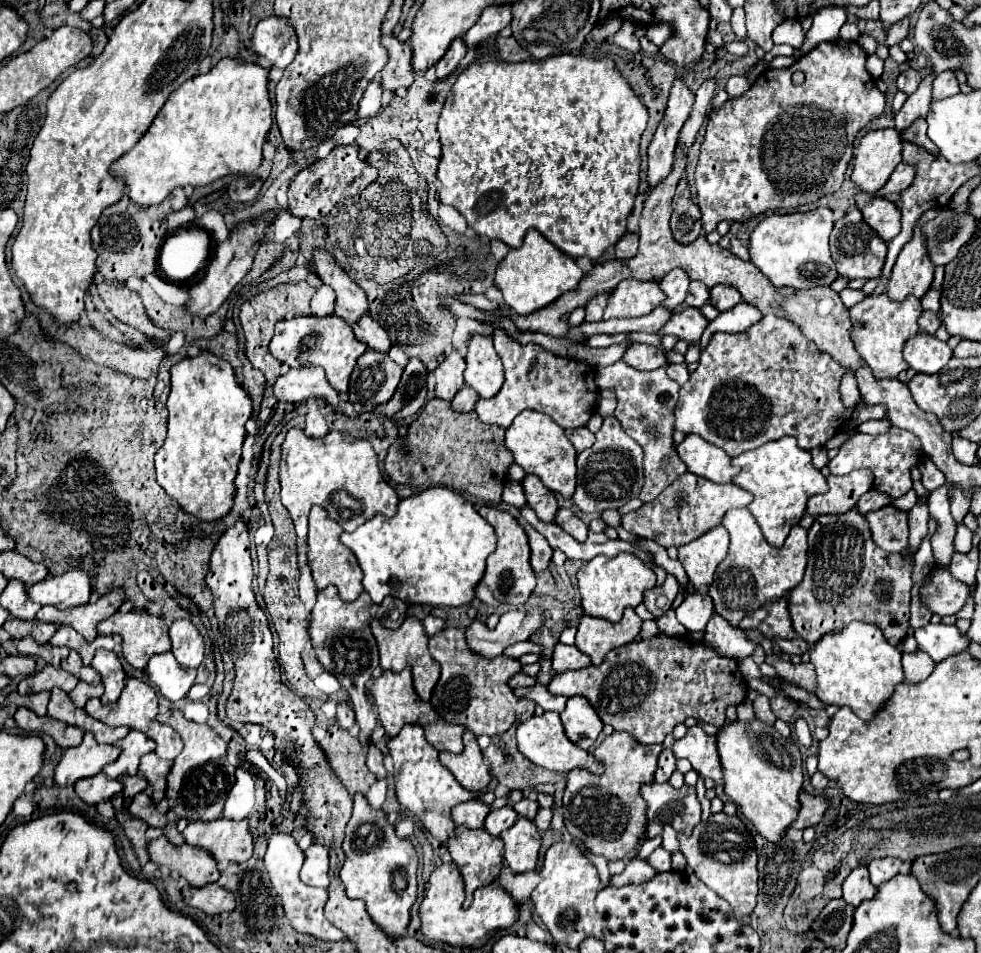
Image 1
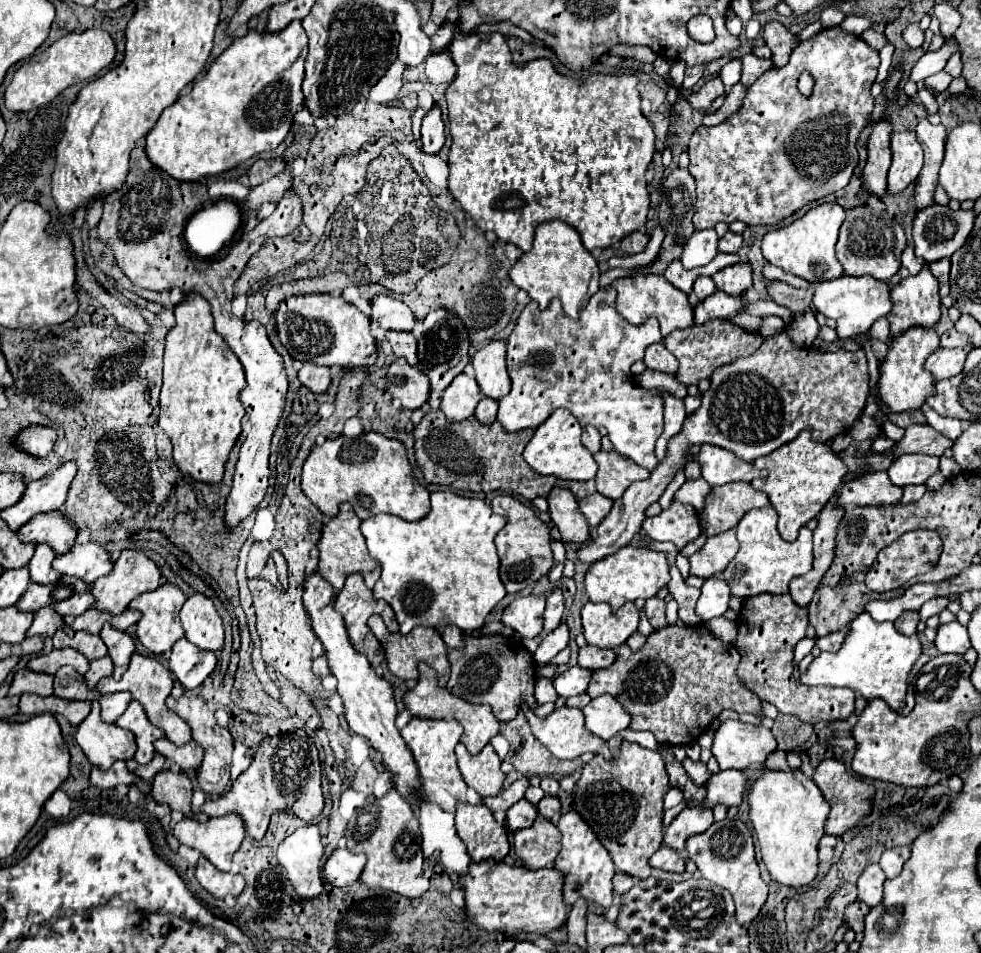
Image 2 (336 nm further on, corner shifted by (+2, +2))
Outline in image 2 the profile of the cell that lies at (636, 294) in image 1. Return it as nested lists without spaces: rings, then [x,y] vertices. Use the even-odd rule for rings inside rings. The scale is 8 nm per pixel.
[[[635,274],[629,278],[617,278],[611,284],[617,292],[617,312],[633,326],[643,324],[649,316],[655,316],[661,324],[661,334],[667,336],[677,328],[689,328],[693,326],[693,306],[687,300],[687,294],[677,290],[671,282],[667,282],[663,276],[657,274]]]

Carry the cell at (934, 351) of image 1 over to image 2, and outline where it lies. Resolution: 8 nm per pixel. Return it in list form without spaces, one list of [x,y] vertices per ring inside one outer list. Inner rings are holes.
[[[937,348],[925,362],[925,368],[929,368],[935,376],[935,380],[947,380],[957,374],[961,374],[965,364],[965,350],[961,348]]]

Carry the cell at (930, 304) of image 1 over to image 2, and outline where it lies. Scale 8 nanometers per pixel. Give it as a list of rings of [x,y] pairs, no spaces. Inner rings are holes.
[[[943,258],[941,262],[931,262],[929,264],[929,270],[939,280],[939,286],[941,286],[939,294],[941,294],[941,298],[949,294],[949,268],[951,268],[951,260],[949,258]]]

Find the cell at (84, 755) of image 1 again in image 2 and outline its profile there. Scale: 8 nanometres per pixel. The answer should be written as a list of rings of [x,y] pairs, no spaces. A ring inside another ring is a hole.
[[[95,700],[89,716],[79,724],[75,734],[79,746],[93,766],[107,770],[117,760],[129,760],[135,756],[135,736],[131,730],[107,724],[101,720],[101,708]]]

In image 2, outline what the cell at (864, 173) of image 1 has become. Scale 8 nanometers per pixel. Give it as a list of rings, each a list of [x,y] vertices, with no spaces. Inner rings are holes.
[[[913,130],[895,132],[891,136],[891,150],[893,150],[893,162],[889,168],[887,190],[891,194],[897,194],[917,180],[923,166],[923,150]]]

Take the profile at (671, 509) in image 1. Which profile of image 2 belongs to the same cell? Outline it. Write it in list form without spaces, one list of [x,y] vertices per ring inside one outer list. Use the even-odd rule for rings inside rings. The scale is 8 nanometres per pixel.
[[[749,482],[715,486],[705,500],[705,510],[699,514],[701,528],[707,532],[707,536],[723,534],[735,528],[749,510],[763,506],[769,506],[767,494],[755,490]]]

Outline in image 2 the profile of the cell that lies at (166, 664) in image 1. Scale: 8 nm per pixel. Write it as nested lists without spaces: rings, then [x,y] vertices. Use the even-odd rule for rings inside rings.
[[[181,638],[173,646],[169,666],[171,666],[171,672],[177,676],[177,680],[187,690],[191,690],[203,684],[205,678],[209,678],[209,674],[217,666],[217,658],[213,652],[201,650],[195,644],[187,642],[187,638]]]

